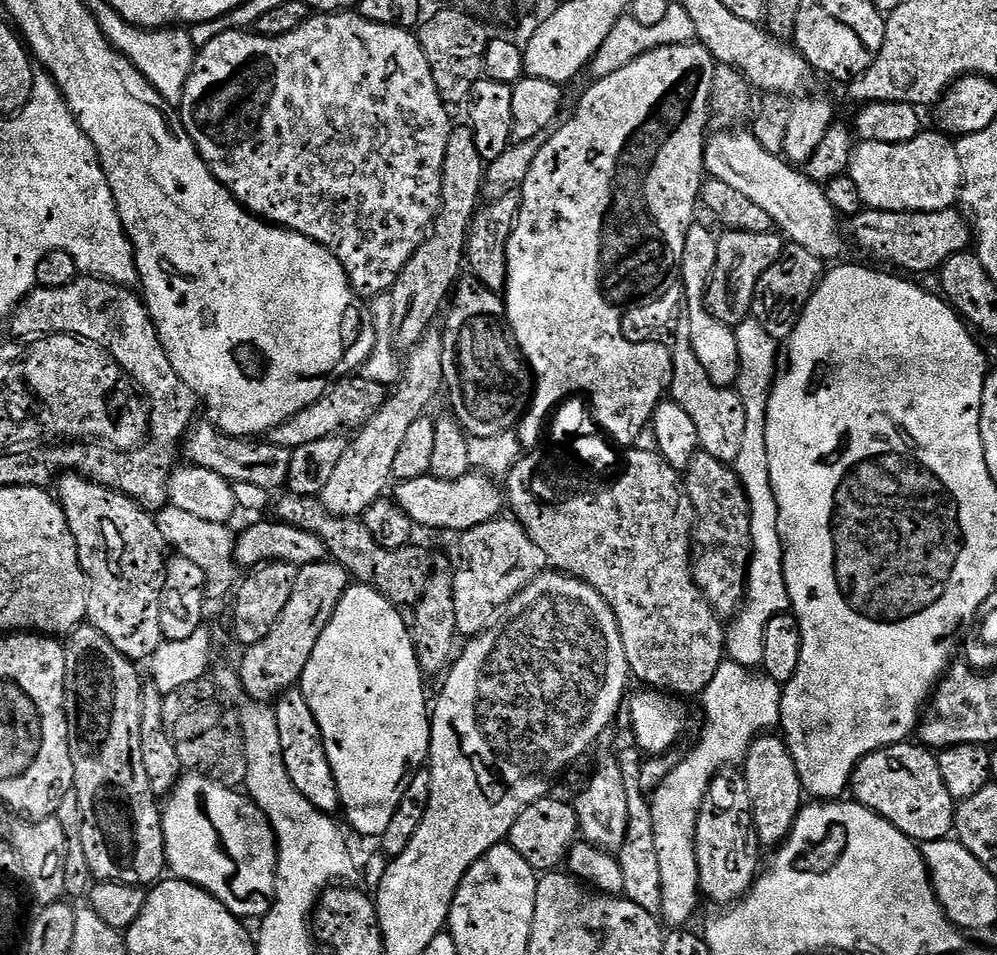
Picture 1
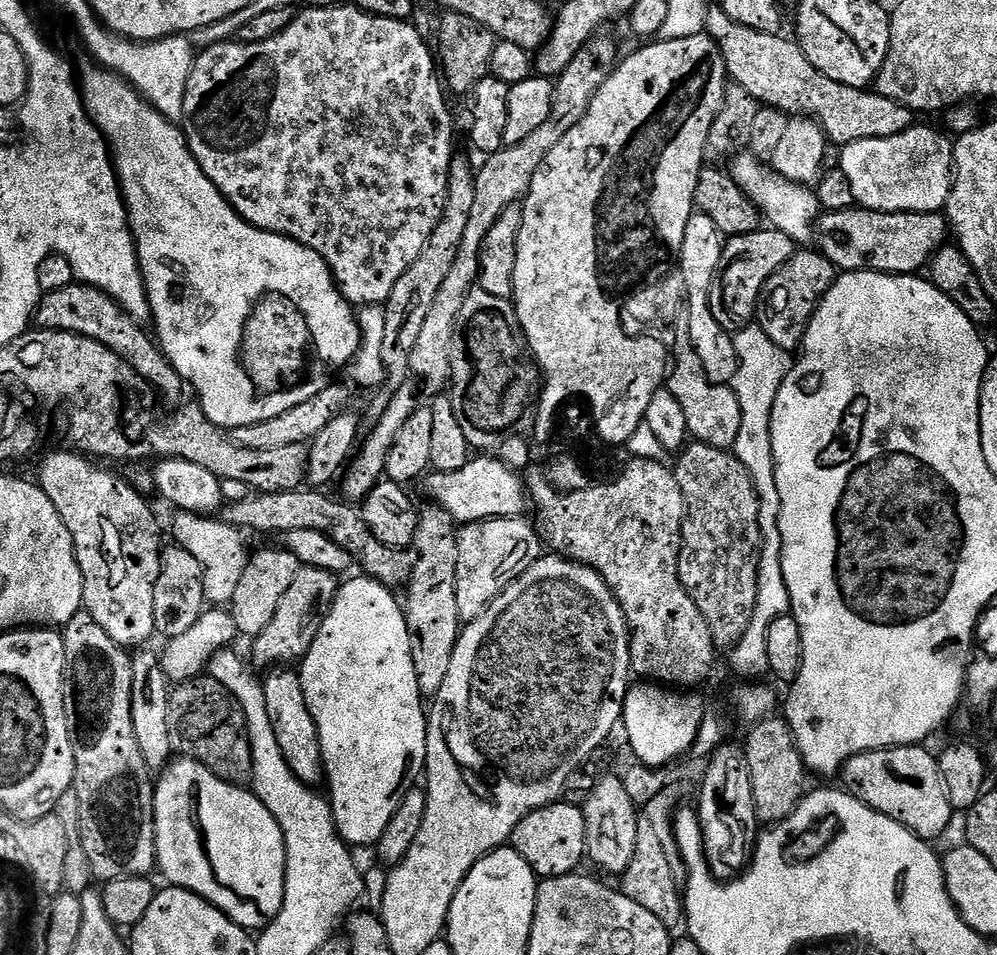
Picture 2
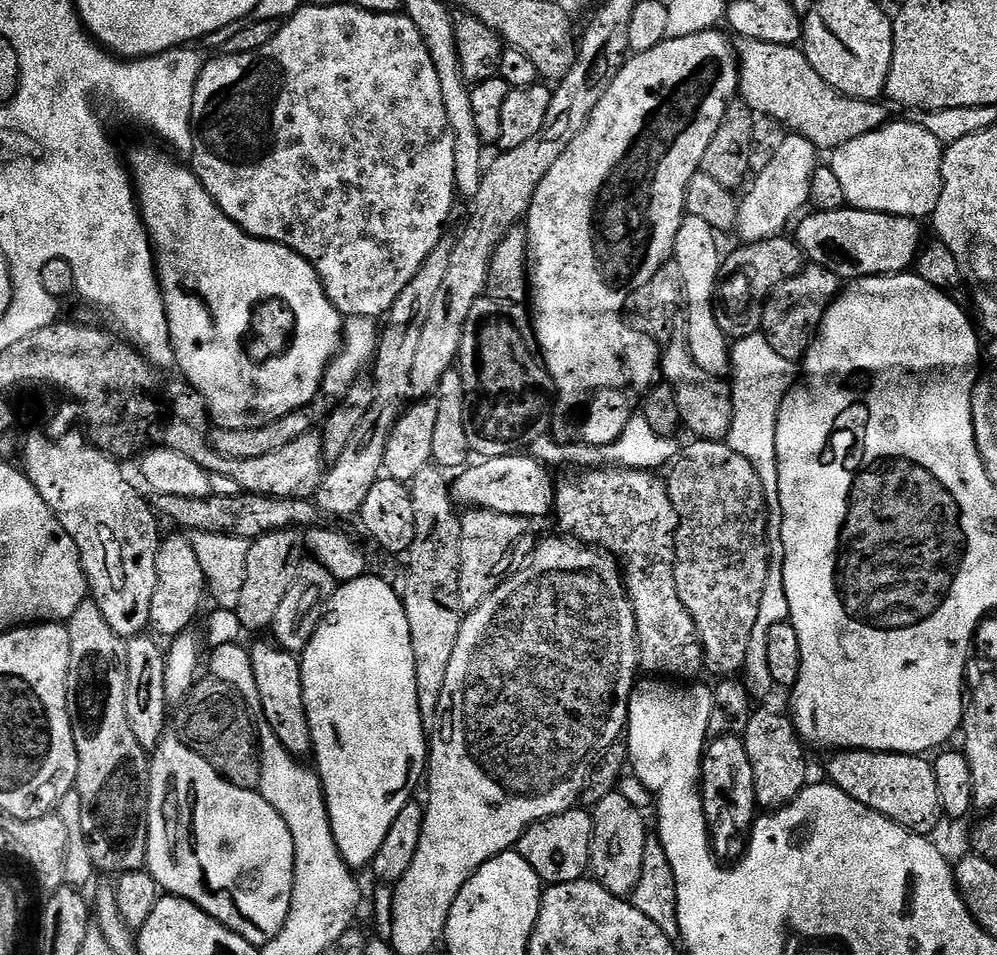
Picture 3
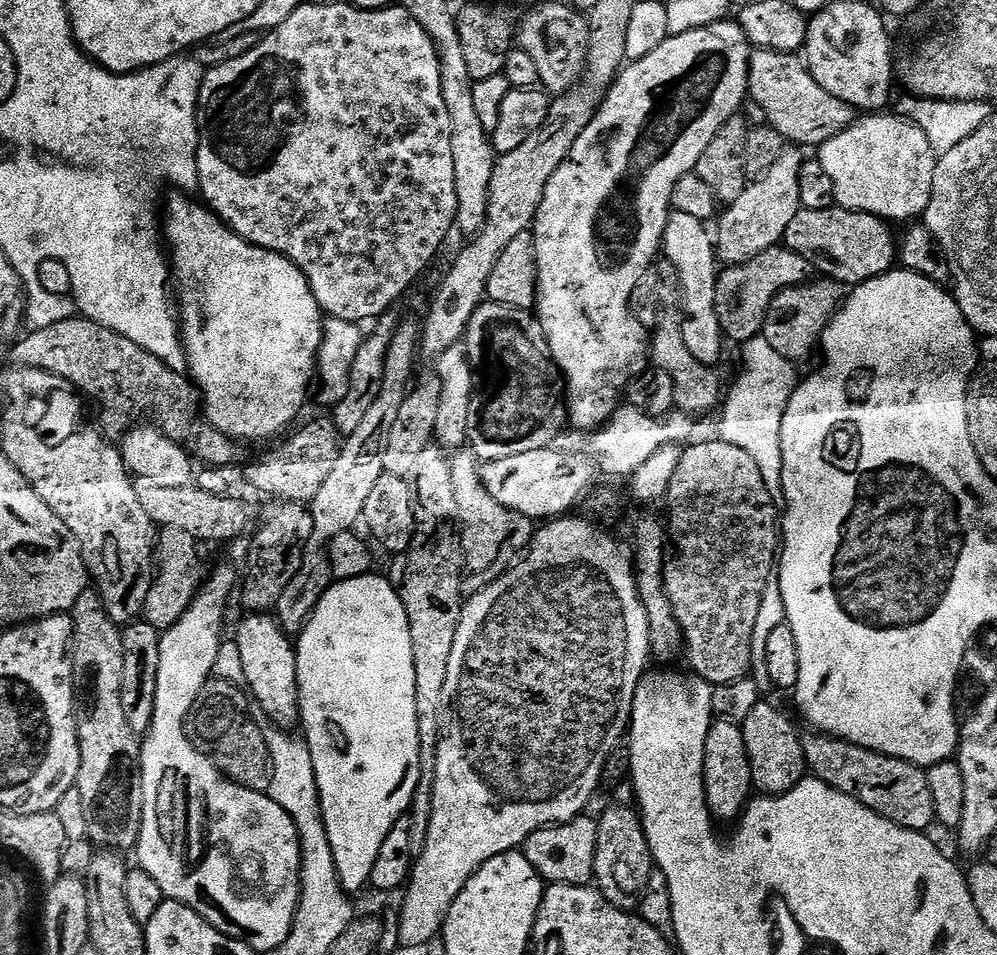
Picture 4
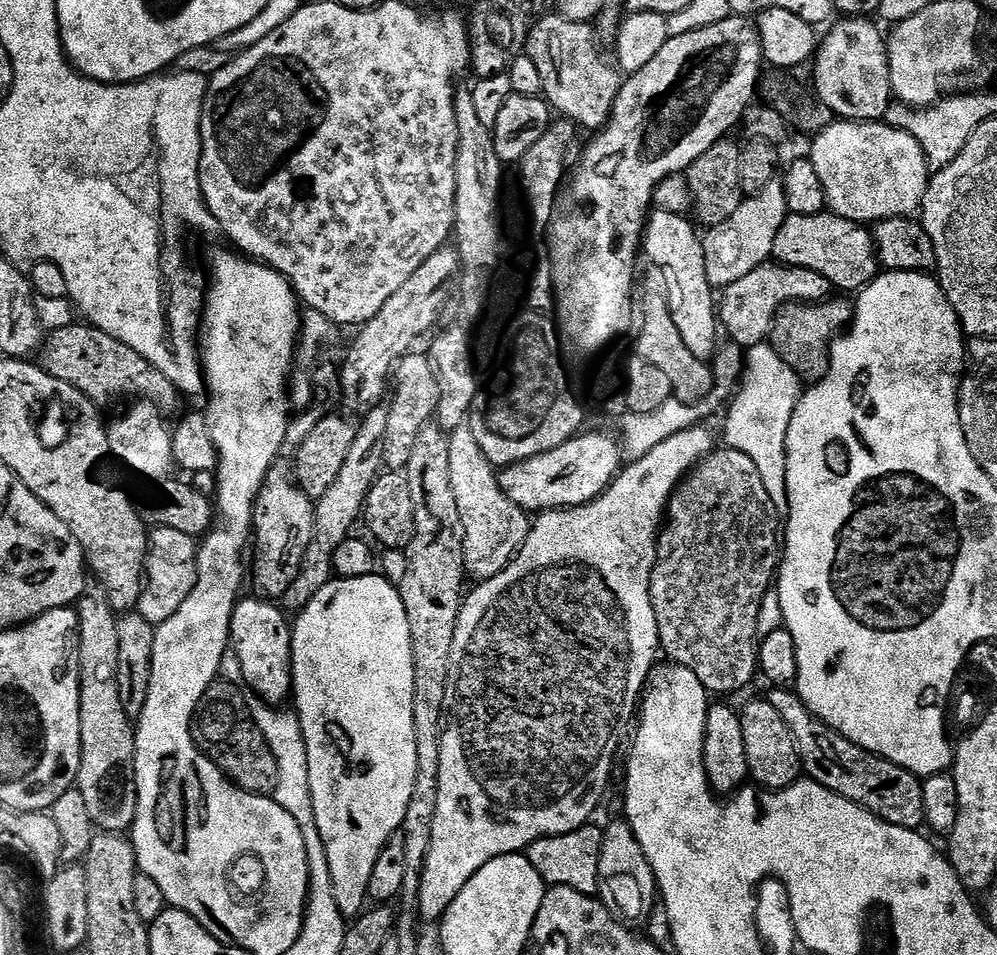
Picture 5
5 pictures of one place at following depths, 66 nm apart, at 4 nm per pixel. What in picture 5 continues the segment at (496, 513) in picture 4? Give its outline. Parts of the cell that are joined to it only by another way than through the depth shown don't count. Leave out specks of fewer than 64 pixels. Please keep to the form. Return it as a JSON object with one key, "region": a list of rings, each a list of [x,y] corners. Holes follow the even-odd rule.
{"region":[[[471,427],[456,429],[449,435],[448,445],[450,446],[450,487],[454,489],[454,502],[458,502],[460,528],[464,531],[464,571],[471,579],[473,576],[473,581],[489,580],[497,576],[512,561],[513,556],[526,542],[530,516],[523,508],[510,502],[510,498],[506,498],[506,494],[500,489],[497,469],[484,457],[478,442],[474,442]]]}

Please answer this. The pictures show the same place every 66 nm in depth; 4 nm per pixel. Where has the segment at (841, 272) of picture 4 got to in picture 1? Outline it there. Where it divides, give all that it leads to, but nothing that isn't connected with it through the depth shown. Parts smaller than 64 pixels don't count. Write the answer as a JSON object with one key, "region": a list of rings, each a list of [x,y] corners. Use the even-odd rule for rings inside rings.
{"region":[[[955,207],[943,208],[937,212],[865,210],[851,217],[852,236],[870,255],[877,256],[880,260],[889,260],[896,267],[893,269],[905,273],[935,273],[954,254],[969,251],[973,243],[974,232],[965,213],[956,211]]]}

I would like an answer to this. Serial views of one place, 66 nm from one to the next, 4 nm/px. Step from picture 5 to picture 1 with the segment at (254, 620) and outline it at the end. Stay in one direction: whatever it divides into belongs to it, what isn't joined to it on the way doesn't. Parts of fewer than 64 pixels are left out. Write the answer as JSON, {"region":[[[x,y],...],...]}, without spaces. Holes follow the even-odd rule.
{"region":[[[299,687],[283,692],[274,701],[276,717],[278,718],[278,738],[282,741],[286,770],[290,774],[290,782],[318,810],[329,814],[341,811],[338,782],[334,782],[334,770],[330,770],[330,762],[326,758],[326,750],[322,742],[322,730],[318,730],[318,718],[306,706],[306,698]]]}

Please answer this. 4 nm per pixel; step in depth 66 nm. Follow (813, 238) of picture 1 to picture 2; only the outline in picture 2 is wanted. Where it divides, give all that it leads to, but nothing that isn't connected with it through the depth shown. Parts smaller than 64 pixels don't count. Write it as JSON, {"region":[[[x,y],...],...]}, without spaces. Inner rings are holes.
{"region":[[[740,154],[731,161],[730,174],[771,227],[786,234],[797,245],[804,246],[813,239],[814,229],[822,215],[822,209],[815,191],[808,186],[797,186],[776,175],[771,167],[765,166],[751,154]]]}

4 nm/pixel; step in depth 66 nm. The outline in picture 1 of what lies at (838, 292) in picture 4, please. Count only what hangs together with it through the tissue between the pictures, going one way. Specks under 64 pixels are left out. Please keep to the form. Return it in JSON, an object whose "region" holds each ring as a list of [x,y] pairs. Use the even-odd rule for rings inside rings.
{"region":[[[785,243],[778,262],[774,262],[774,266],[770,266],[770,270],[766,270],[762,278],[758,278],[751,319],[757,320],[762,330],[766,330],[766,334],[770,334],[778,342],[787,341],[798,326],[800,315],[810,302],[814,290],[824,279],[825,271],[825,261],[818,254],[810,254],[806,246]]]}

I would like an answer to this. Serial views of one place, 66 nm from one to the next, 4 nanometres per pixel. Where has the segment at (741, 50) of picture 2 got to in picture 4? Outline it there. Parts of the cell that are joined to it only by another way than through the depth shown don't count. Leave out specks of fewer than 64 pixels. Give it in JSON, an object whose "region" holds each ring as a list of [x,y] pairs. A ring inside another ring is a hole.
{"region":[[[753,51],[752,64],[748,67],[748,95],[751,103],[756,103],[761,114],[768,119],[765,121],[776,128],[778,134],[782,134],[792,146],[805,144],[815,149],[845,131],[858,116],[855,108],[838,102],[834,94],[822,90],[822,86],[814,82],[799,55],[787,52]]]}

